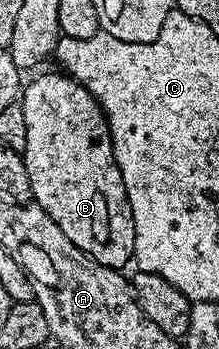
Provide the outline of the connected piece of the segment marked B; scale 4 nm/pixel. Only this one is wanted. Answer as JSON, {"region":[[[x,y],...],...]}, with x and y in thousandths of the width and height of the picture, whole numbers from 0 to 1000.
{"region":[[[288,206],[201,209],[187,221],[164,221],[146,235],[114,241],[100,255],[100,298],[110,327],[119,330],[119,421],[110,424],[110,464],[119,467],[119,490],[137,501],[137,536],[146,539],[146,576],[192,593],[192,605],[210,605],[210,616],[228,616],[228,628],[247,628],[247,639],[265,639],[265,650],[283,650],[283,673],[301,673],[301,685],[320,685],[320,696],[338,696],[338,708],[356,708],[397,736],[425,736],[447,754],[466,754],[507,771],[562,774],[566,756],[607,745],[603,722],[612,719],[612,628],[603,625],[603,596],[584,579],[575,559],[575,536],[557,524],[557,501],[543,496],[548,481],[530,464],[521,444],[521,421],[511,418],[511,390],[502,387],[502,364],[489,341],[475,338],[475,318],[429,284],[429,272],[411,272],[411,261],[393,261],[393,249],[374,249],[333,221],[297,215]]]}

